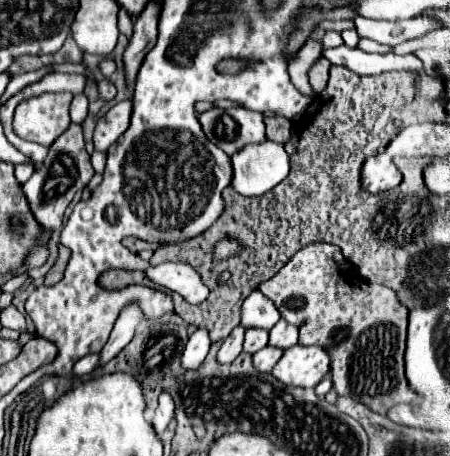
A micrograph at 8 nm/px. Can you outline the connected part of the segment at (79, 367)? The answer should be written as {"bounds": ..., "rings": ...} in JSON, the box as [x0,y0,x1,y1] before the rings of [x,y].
{"bounds":[72,353,99,376],"rings":[[[99,353],[89,354],[76,362],[72,370],[72,376],[83,376],[92,372],[98,365]]]}

